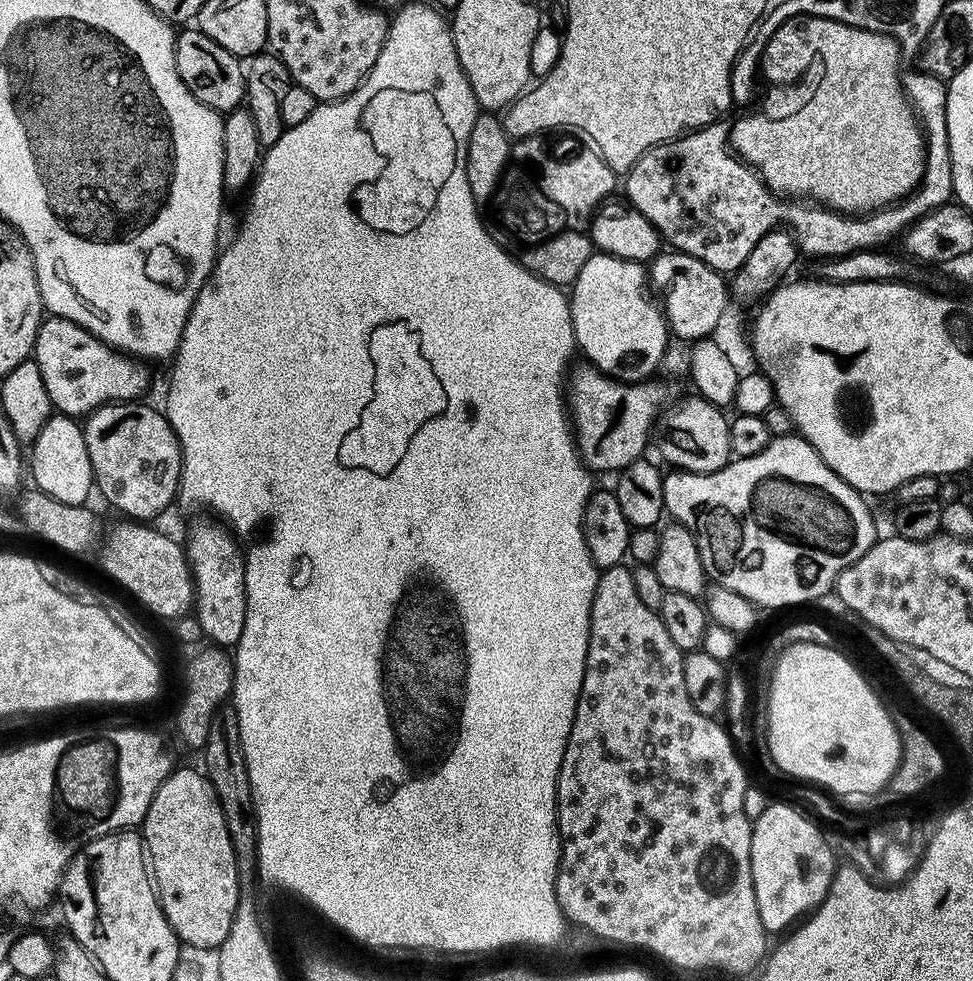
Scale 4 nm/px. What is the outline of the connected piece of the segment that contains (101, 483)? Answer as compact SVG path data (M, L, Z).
M117 402L115 404L103 404L101 408L96 408L88 413L83 421L84 437L86 438L86 450L90 454L90 466L92 467L92 479L94 488L97 493L104 495L104 500L108 504L113 504L121 517L127 518L129 521L152 522L155 516L160 516L167 510L171 504L177 499L180 490L180 467L182 466L182 454L180 453L180 439L174 434L174 430L170 426L168 417L164 415L159 407L151 408L145 402Z

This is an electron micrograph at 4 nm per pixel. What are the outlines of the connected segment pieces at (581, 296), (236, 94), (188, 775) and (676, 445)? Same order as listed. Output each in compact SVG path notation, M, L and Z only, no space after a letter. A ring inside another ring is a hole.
M613 259L611 264L614 271L620 272L620 288L616 284L604 284L599 288L591 274L576 280L574 291L577 296L573 295L570 300L576 347L581 353L584 351L583 359L599 372L614 380L632 382L637 378L648 378L644 376L659 366L664 347L670 341L670 329L663 311L646 291L645 265L635 260L619 259ZM631 356L637 356L640 361L628 360Z
M186 28L177 35L175 64L179 77L194 94L196 101L221 114L229 114L243 105L247 97L247 73L243 61L216 44L201 30Z
M184 768L181 772L180 769L171 772L162 786L158 786L150 802L142 825L142 839L150 861L150 875L172 929L185 945L218 949L230 933L235 907L238 906L239 882L226 808L217 785L212 784L200 770L195 772L192 768Z
M689 394L681 404L665 407L658 416L658 428L664 431L664 440L656 444L660 456L673 469L698 474L710 474L727 466L733 459L730 450L730 420L725 409Z

